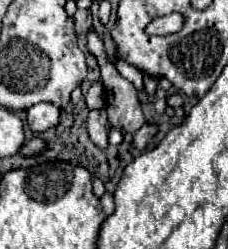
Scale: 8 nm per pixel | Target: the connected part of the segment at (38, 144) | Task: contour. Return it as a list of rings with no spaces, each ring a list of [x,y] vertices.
[[[36,135],[36,137],[32,137],[32,139],[22,147],[22,157],[40,155],[40,153],[44,153],[46,149],[48,149],[48,143],[46,143],[40,135]]]

